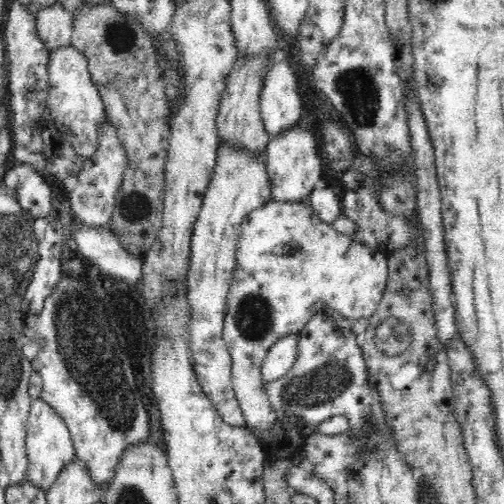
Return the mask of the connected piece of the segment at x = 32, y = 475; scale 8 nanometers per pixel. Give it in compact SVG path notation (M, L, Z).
M41 398L31 399L26 428L25 443L29 462L27 468L28 479L38 488L47 491L58 478L58 473L62 470L62 467L75 457L75 446L64 419Z

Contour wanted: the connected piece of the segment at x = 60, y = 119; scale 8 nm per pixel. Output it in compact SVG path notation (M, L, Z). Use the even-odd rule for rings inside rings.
M70 45L68 48L56 48L56 50L49 52L49 60L47 111L52 113L54 127L60 130L62 136L66 138L68 145L75 149L82 160L89 159L97 151L100 128L102 128L104 120L107 119L107 113L98 87L92 81L88 60L78 52L74 45Z

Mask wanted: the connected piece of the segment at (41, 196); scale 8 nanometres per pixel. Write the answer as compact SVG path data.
M16 163L18 174L19 203L25 212L32 218L48 216L52 212L52 190L44 175L32 170L30 166L19 166Z

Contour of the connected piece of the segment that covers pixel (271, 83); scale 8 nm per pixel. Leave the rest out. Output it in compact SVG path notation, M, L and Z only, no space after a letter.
M286 55L278 64L274 64L272 70L268 71L263 90L261 91L261 120L265 130L268 132L268 136L277 135L294 128L294 126L298 126L300 118L302 118L302 110L304 110L304 107L302 96L298 94L296 72Z

